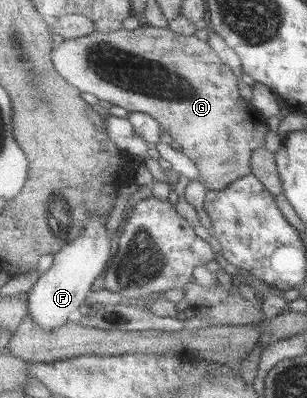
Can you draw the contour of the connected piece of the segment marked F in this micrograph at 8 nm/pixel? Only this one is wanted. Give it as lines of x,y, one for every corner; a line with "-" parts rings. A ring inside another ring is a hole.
97,212
88,215
89,224
77,241
60,250
55,256
52,269
40,275
28,293
30,313
46,331
64,327
85,310
85,301
92,295
92,287
106,271
112,258
113,235
108,234
106,220
97,217

